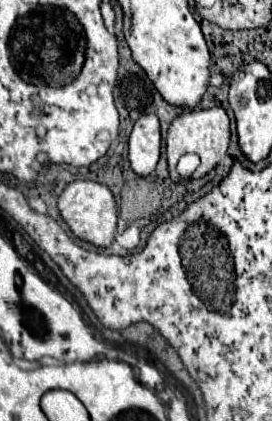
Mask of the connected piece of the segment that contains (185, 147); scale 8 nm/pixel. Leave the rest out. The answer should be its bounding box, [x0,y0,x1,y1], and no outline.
[166,106,230,180]

